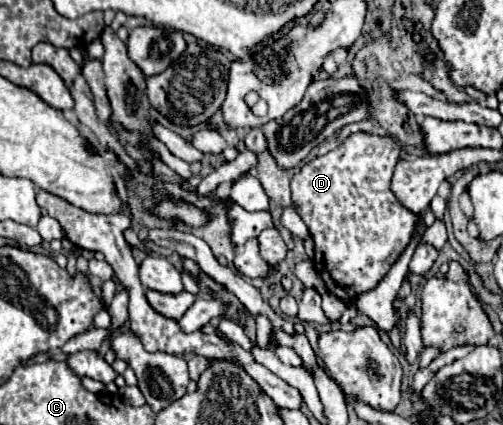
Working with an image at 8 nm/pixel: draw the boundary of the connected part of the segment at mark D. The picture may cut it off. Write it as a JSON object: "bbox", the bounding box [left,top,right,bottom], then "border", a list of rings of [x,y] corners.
{"bbox":[292,131,414,301],"border":[[[358,131],[342,141],[336,149],[318,155],[306,163],[292,179],[292,201],[298,207],[302,221],[308,225],[314,239],[314,267],[324,281],[328,293],[344,301],[354,301],[358,295],[372,291],[390,271],[394,261],[406,249],[414,231],[414,213],[402,207],[390,191],[394,165],[400,159],[400,147],[386,135],[368,135]]]}

